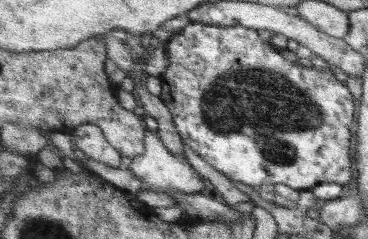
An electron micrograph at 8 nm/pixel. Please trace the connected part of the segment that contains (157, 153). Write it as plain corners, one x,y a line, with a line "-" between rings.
146,129
146,152
140,157
131,158
128,167
145,182
145,188
158,188
163,191
180,190
199,193
204,190
204,178
196,174
187,158
174,156
162,143
157,132

